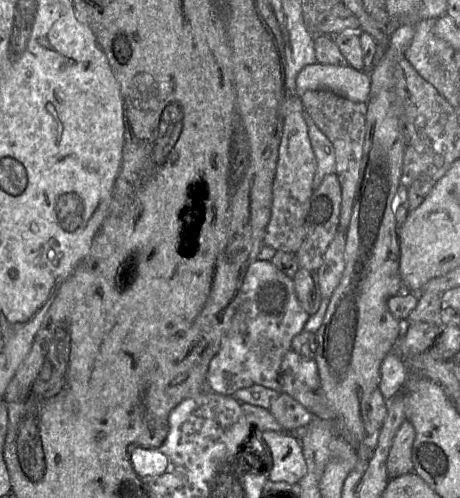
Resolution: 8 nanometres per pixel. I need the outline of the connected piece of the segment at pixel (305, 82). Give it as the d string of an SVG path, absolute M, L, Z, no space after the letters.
M315 63L305 66L296 78L298 97L305 91L327 89L353 102L367 103L371 90L369 74L351 67Z

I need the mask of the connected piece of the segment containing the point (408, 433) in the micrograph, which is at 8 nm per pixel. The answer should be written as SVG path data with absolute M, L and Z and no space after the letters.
M405 420L393 438L387 457L387 473L389 479L414 471L412 447L415 439L413 424Z

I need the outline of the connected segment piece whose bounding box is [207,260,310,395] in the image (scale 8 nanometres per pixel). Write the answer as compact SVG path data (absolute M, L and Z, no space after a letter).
M254 261L245 274L230 327L223 336L218 353L210 361L207 388L217 394L234 395L239 389L261 385L283 393L279 382L283 356L291 349L292 339L304 330L309 318L298 300L293 279L271 261Z

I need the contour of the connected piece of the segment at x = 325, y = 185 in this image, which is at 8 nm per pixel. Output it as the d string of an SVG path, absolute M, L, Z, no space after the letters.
M335 173L326 175L320 186L313 191L304 214L305 238L295 253L300 268L317 272L323 263L326 250L338 231L341 201L338 176Z

